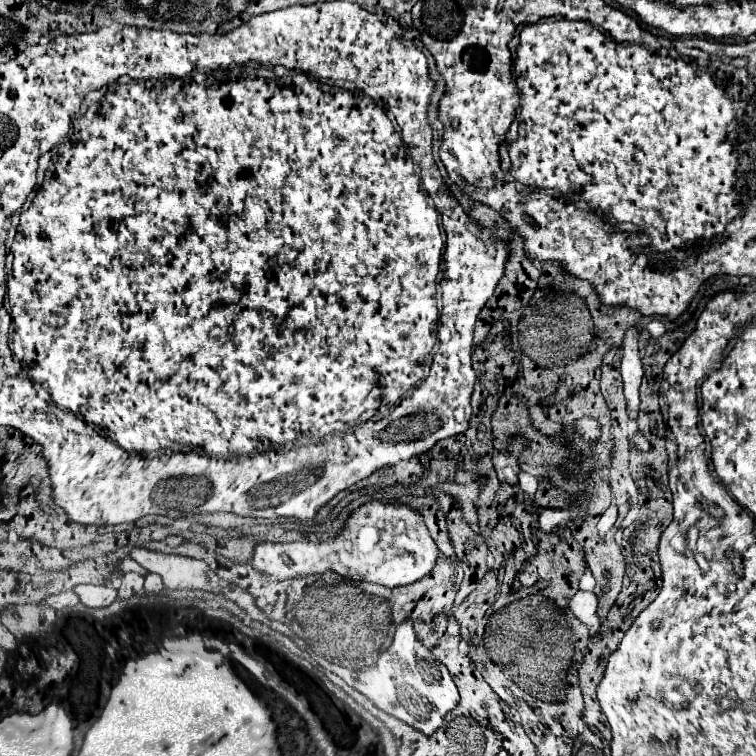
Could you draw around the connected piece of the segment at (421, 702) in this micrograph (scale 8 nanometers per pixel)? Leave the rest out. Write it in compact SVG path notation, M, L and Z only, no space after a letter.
M412 619L398 623L392 645L378 657L374 665L358 671L342 667L342 679L350 687L356 687L360 693L364 693L376 707L406 721L426 735L432 735L438 727L442 727L444 715L458 705L458 689L452 675L432 655L432 651L420 643Z

